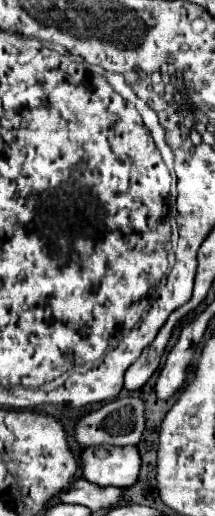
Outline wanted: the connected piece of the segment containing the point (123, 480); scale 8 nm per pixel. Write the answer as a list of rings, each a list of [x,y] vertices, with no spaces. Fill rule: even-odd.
[[[98,444],[82,452],[84,478],[100,486],[128,488],[136,484],[142,458],[136,446]]]

